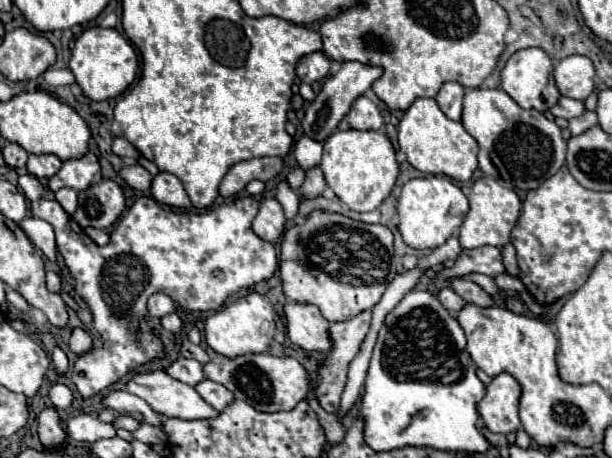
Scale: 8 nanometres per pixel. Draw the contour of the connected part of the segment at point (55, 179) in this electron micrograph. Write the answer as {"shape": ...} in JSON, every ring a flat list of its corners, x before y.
{"shape":[[87,153,81,159,65,161,61,171,53,175,47,183,51,191,59,191,61,187,71,187,75,191,85,191,89,189,97,179,99,179,99,161,93,153]]}

